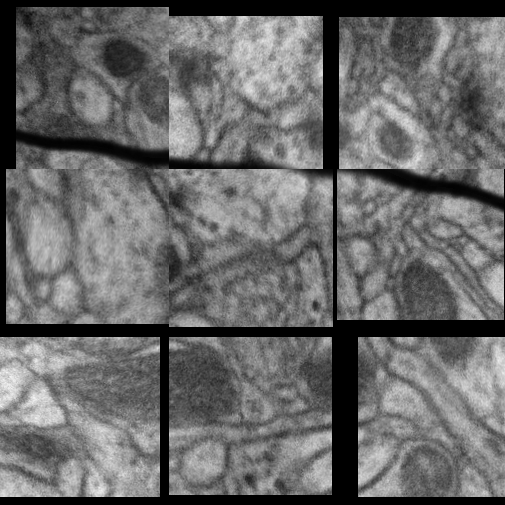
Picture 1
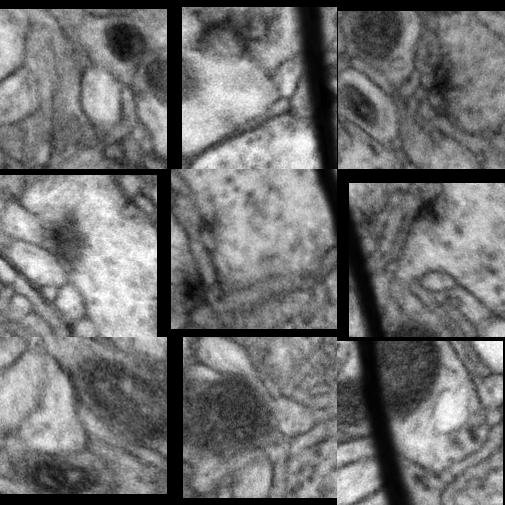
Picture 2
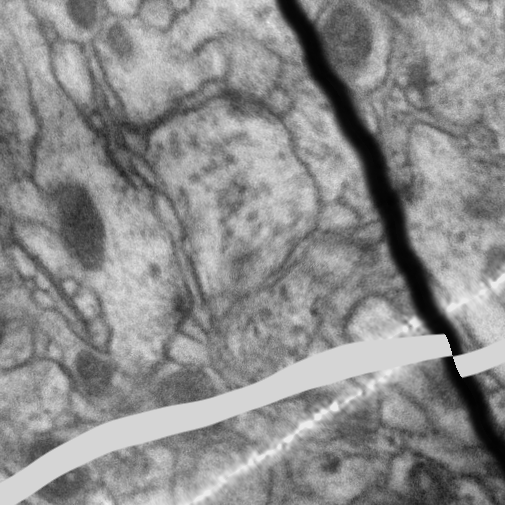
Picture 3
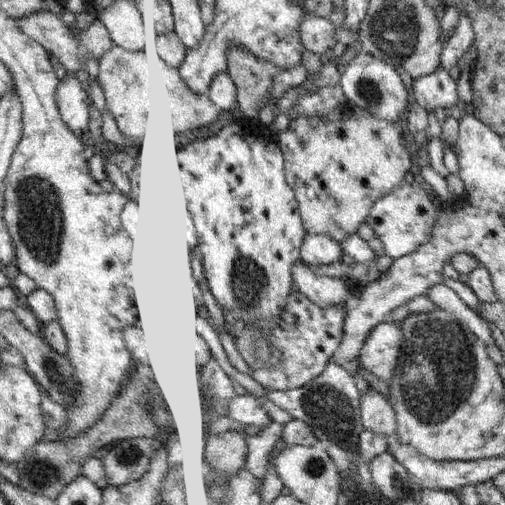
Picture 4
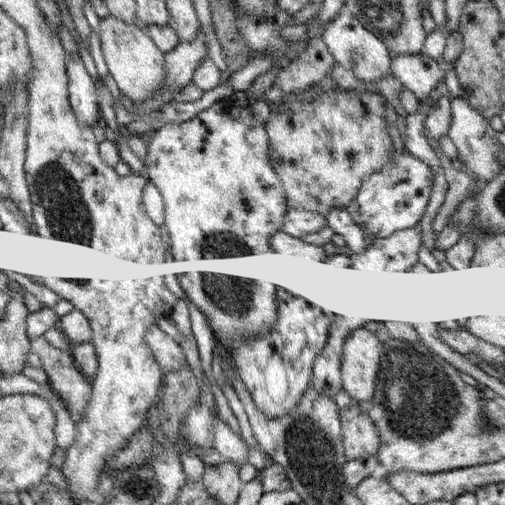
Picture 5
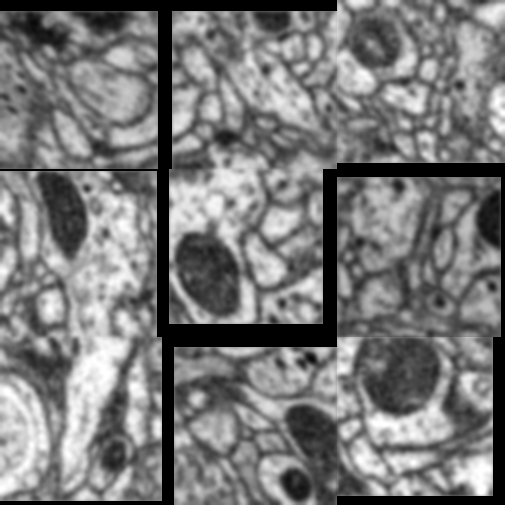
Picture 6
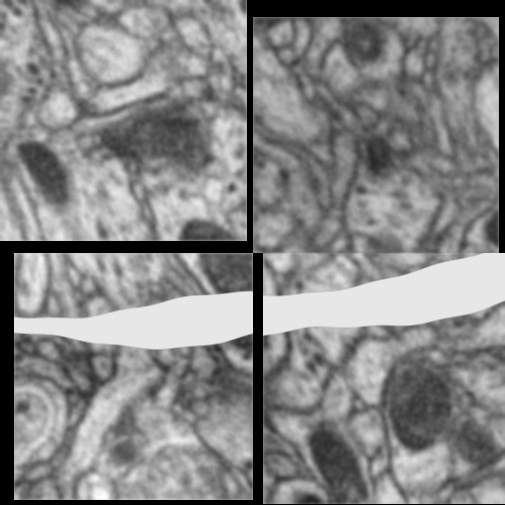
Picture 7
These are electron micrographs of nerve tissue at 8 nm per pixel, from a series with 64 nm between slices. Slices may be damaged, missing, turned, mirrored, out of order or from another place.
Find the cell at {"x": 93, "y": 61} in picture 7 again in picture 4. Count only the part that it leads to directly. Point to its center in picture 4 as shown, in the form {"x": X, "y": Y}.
{"x": 140, "y": 96}

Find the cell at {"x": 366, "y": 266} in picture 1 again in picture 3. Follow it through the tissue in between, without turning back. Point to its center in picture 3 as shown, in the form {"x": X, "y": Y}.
{"x": 338, "y": 263}

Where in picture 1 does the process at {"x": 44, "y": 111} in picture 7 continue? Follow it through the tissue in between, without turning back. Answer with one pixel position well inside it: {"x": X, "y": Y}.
{"x": 92, "y": 103}

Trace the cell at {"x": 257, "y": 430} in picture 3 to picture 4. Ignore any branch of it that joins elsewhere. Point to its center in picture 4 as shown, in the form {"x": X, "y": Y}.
{"x": 247, "y": 409}

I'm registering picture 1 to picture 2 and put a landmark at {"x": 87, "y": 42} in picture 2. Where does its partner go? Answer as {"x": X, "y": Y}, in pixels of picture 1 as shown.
{"x": 71, "y": 57}

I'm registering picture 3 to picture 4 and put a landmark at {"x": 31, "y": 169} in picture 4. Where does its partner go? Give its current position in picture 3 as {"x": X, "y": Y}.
{"x": 56, "y": 167}

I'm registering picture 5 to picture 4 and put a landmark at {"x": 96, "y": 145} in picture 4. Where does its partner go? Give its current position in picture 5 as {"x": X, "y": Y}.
{"x": 109, "y": 125}

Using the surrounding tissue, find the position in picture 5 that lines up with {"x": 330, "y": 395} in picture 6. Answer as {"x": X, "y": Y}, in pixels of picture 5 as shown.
{"x": 324, "y": 403}

